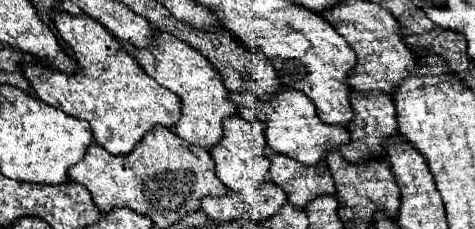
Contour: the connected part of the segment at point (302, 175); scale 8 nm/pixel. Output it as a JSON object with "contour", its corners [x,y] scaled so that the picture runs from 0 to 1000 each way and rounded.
{"contour":[[[560,646],[560,690],[568,699],[568,786],[602,838],[606,882],[619,900],[640,908],[665,847],[703,847],[686,707],[674,725],[632,725],[619,690],[598,690],[598,672],[581,672],[568,646]]]}

